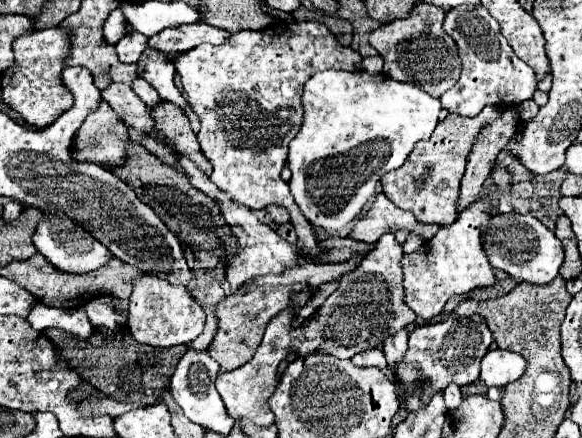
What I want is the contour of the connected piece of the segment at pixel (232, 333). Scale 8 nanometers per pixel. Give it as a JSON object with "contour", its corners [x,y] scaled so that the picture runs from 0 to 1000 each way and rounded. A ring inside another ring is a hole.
{"contour":[[[610,578],[603,591],[582,596],[582,600],[517,596],[514,610],[493,614],[493,623],[486,623],[486,628],[442,632],[428,664],[411,660],[400,674],[387,678],[373,696],[376,751],[373,751],[373,765],[369,765],[366,783],[359,788],[359,811],[380,833],[380,847],[397,847],[397,842],[407,842],[411,833],[424,829],[435,815],[438,797],[445,792],[445,779],[452,769],[452,751],[455,751],[459,733],[473,715],[479,715],[493,701],[500,664],[517,664],[524,651],[555,651],[558,642],[572,642],[582,628],[593,628],[596,619],[607,619],[624,591],[627,591],[627,578]]]}

